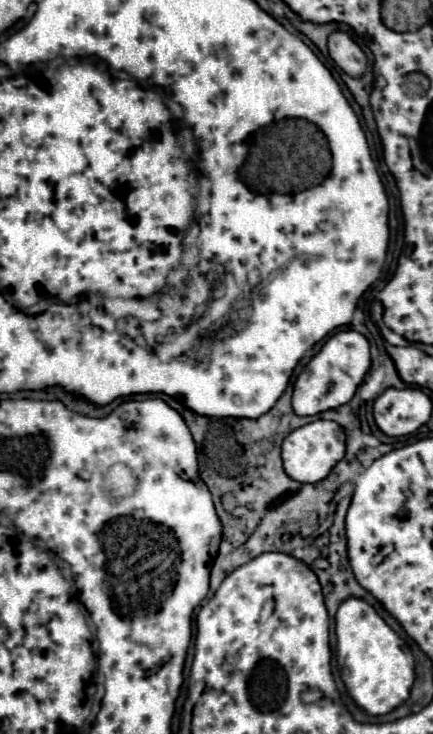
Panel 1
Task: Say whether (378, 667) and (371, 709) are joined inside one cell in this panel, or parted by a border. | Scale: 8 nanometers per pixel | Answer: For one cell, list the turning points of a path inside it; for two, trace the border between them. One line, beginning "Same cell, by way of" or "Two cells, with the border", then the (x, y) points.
Same cell, by way of (365, 690)

